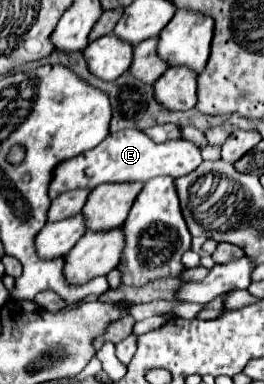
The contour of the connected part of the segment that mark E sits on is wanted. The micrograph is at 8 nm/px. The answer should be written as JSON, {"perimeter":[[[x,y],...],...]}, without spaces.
{"perimeter":[[[122,129],[122,131],[110,133],[98,147],[84,151],[82,155],[68,159],[66,163],[60,163],[58,169],[54,169],[56,173],[50,183],[48,195],[50,195],[50,199],[54,199],[64,191],[94,189],[102,183],[132,183],[132,181],[146,183],[160,175],[178,179],[178,177],[194,171],[200,163],[202,163],[200,149],[186,139],[154,143],[152,139],[148,139],[146,133],[142,133],[138,129]]]}

